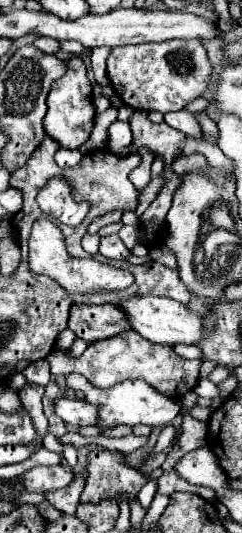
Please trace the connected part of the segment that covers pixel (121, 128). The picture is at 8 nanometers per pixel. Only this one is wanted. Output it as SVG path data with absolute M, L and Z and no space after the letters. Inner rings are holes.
M116 120L108 128L108 140L110 151L116 153L121 147L132 144L133 135L128 122Z

